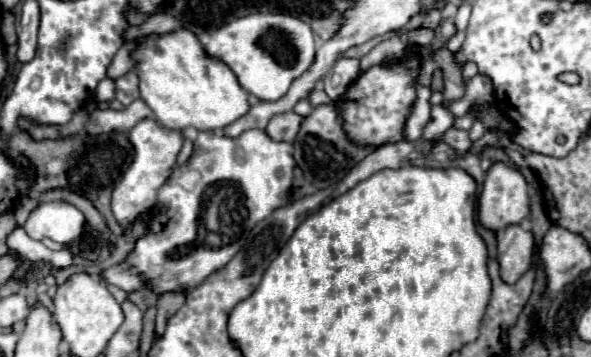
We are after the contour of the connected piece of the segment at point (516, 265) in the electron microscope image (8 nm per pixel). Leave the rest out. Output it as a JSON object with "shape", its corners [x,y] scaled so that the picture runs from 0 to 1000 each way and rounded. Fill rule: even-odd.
{"shape":[[[876,627],[856,633],[843,650],[843,734],[849,784],[870,796],[900,734],[904,655],[883,644]]]}

